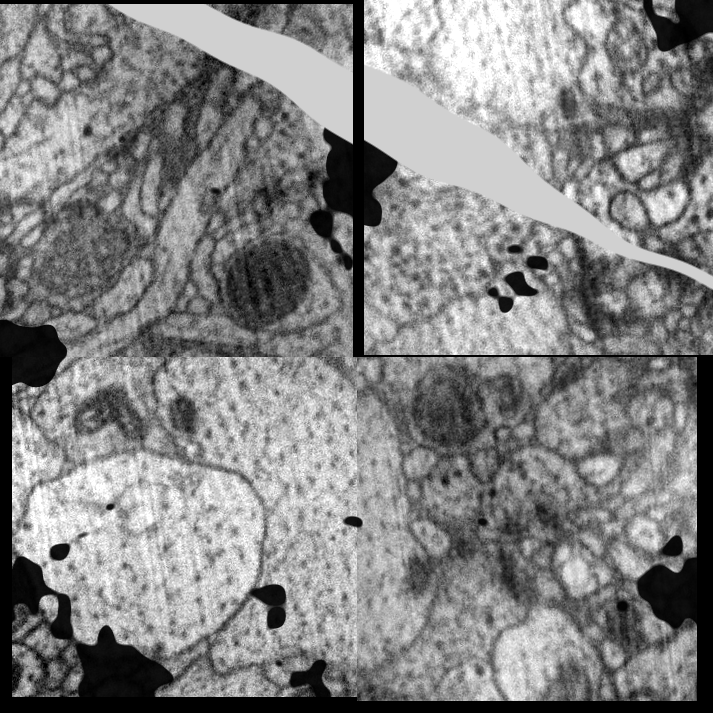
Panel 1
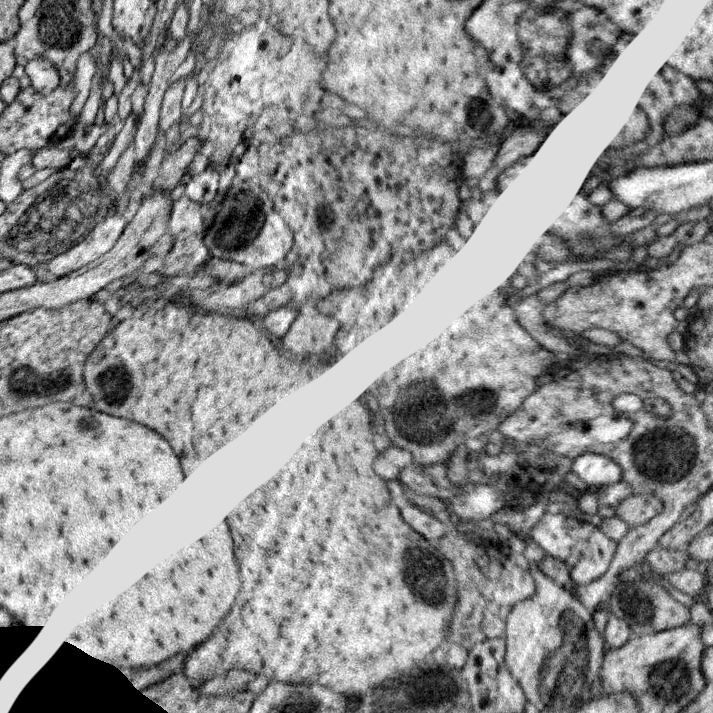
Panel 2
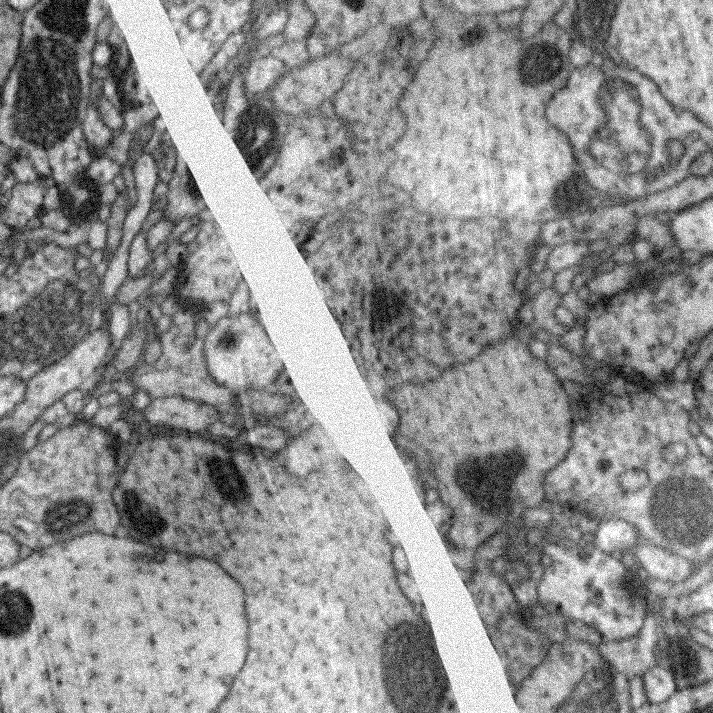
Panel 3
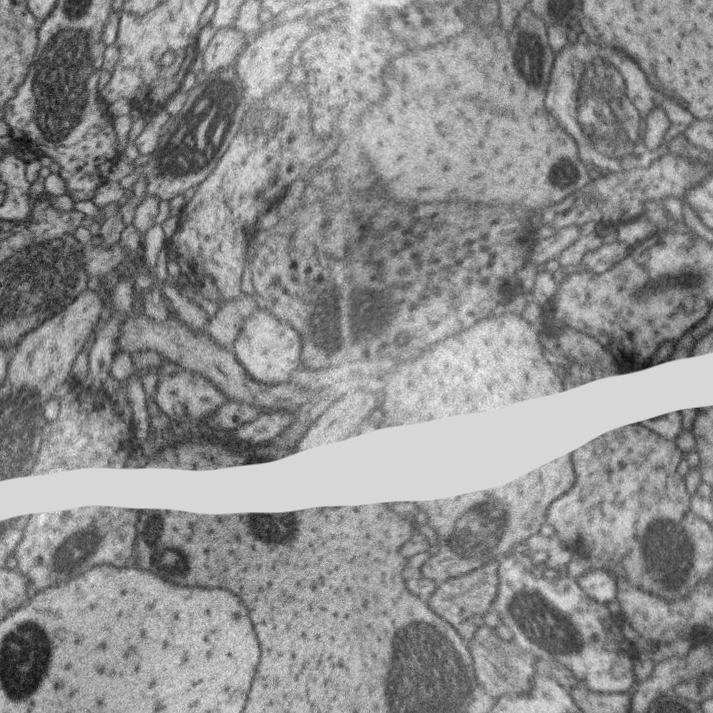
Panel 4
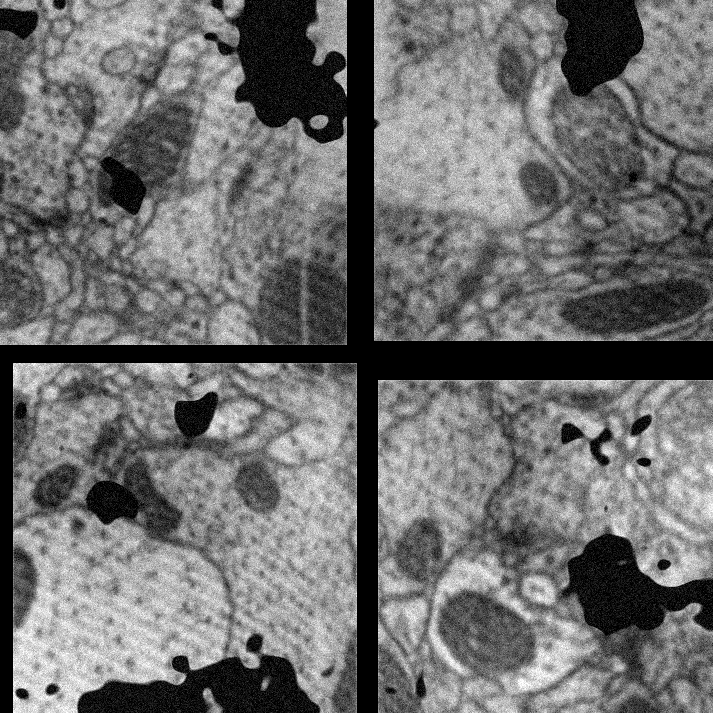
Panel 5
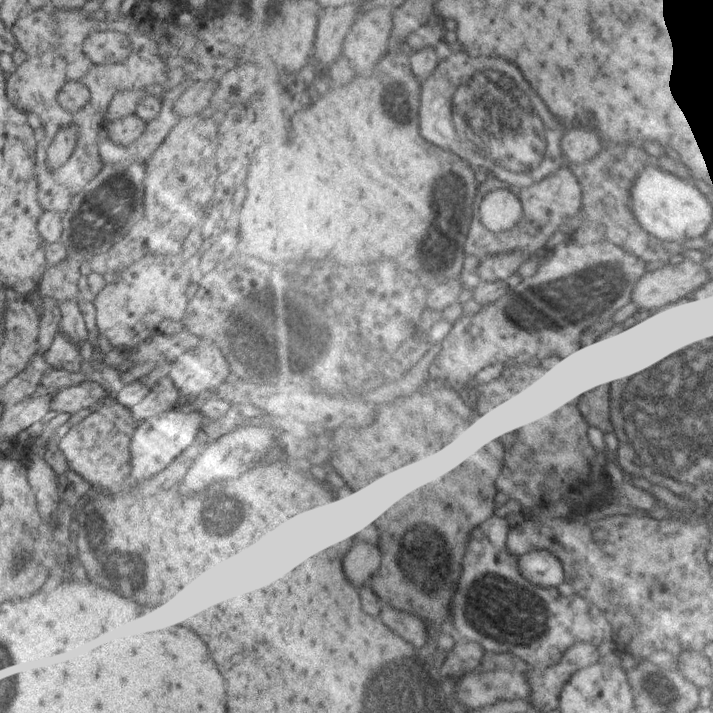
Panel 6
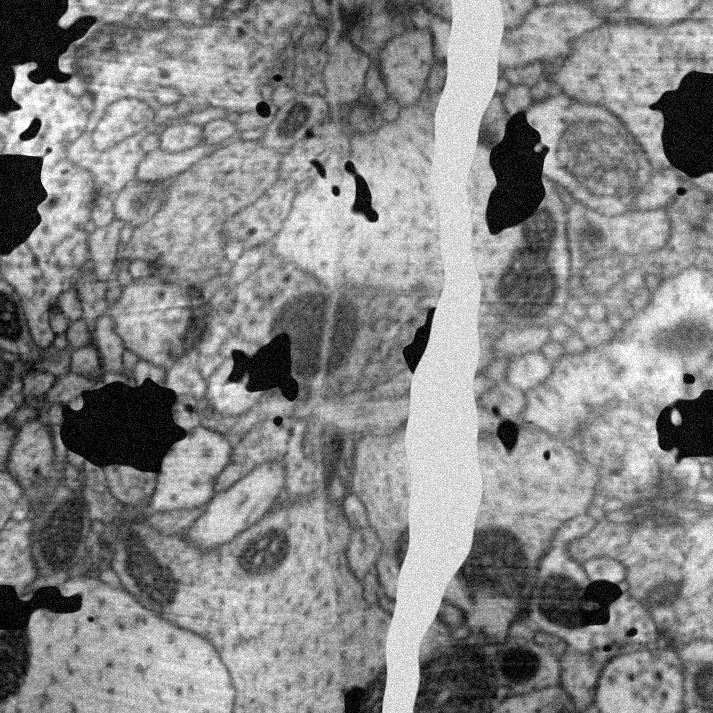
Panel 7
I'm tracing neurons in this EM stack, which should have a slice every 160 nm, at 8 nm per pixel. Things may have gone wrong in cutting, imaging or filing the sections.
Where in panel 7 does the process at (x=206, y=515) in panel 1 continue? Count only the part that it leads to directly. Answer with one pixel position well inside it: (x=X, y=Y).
(x=85, y=694)

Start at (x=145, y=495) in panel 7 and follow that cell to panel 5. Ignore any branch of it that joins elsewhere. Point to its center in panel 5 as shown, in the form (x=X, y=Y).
(x=63, y=466)

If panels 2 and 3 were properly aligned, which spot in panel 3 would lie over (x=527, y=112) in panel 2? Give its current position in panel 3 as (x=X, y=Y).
(x=596, y=182)

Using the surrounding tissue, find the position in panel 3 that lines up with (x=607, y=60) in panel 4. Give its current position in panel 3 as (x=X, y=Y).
(x=610, y=85)

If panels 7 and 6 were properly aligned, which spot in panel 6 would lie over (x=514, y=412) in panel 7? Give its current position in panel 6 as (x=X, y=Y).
(x=421, y=392)

